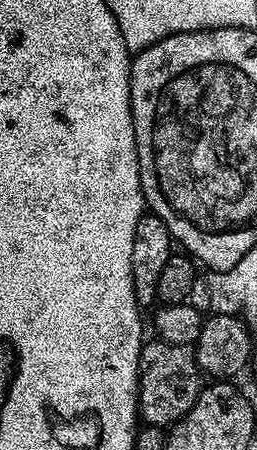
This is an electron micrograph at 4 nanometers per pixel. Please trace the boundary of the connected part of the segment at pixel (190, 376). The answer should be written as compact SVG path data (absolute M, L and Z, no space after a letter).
M146 340L141 347L139 417L145 425L169 427L185 417L187 411L191 411L203 388L203 374L197 366L196 352L190 346L152 340Z

